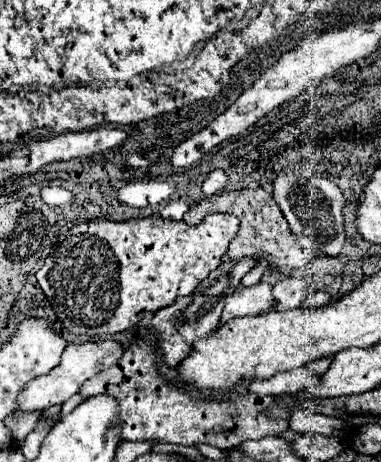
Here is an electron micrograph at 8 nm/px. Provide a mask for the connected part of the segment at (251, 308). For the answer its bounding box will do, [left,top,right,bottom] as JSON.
[222,282,272,322]

